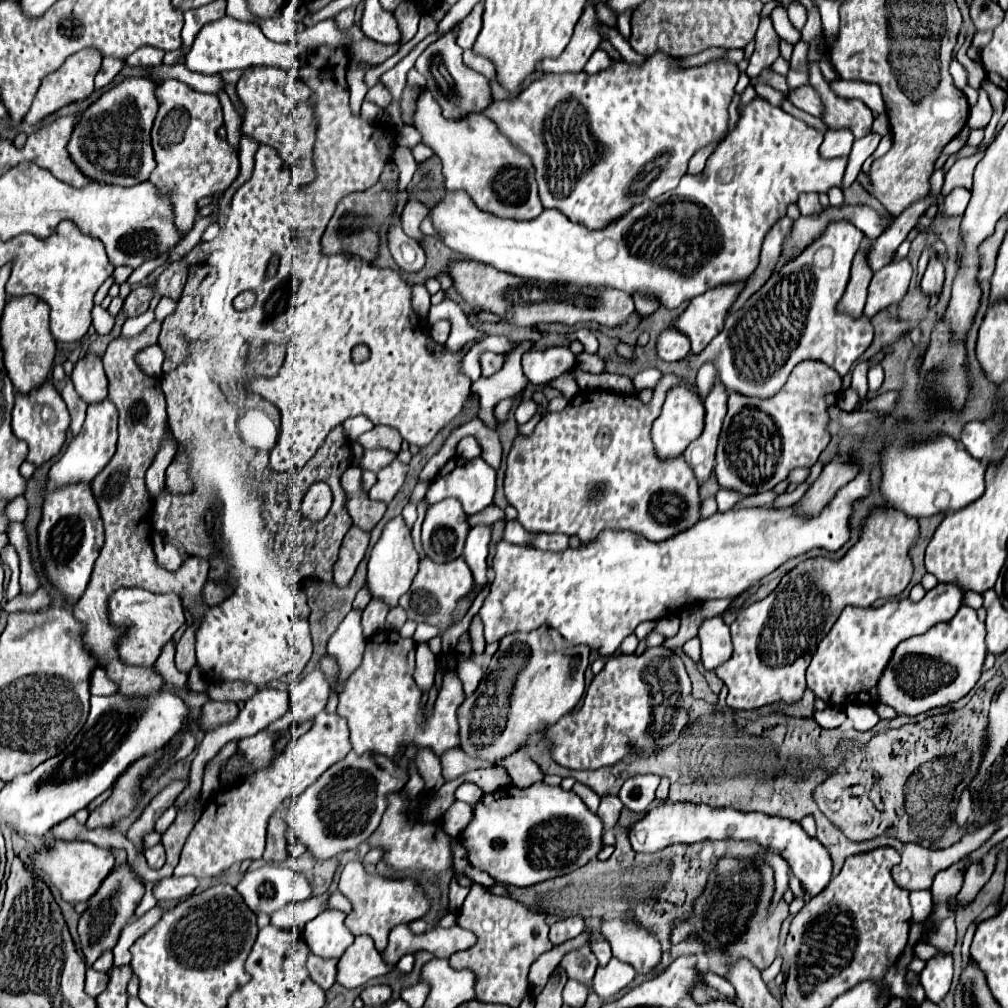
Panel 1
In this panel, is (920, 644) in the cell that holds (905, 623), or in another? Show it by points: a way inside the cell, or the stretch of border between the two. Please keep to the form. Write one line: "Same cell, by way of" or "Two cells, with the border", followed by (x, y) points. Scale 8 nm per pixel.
Two cells, with the border (887, 666), (887, 663), (891, 660), (891, 655), (901, 641), (915, 635), (922, 635), (933, 625), (941, 621), (950, 621), (951, 619)

